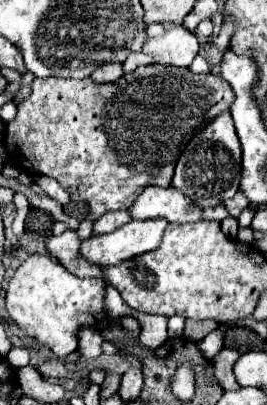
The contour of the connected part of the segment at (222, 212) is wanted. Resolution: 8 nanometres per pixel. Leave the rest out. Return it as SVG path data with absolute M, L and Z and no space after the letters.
M219 205L219 207L213 207L213 209L205 209L203 213L201 213L201 217L205 219L205 221L223 221L225 217L229 217L229 213L227 213L227 209L223 207L223 205Z

